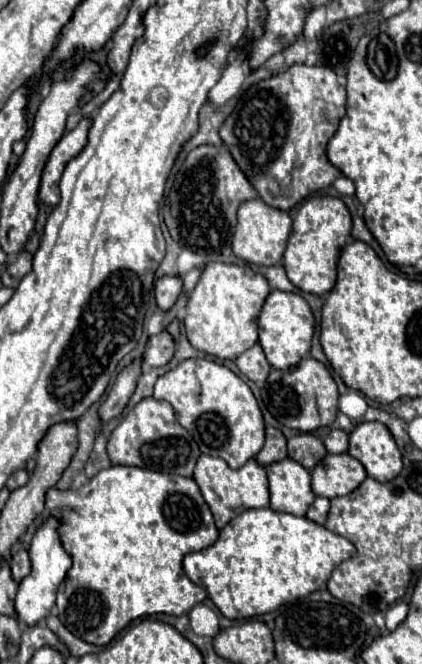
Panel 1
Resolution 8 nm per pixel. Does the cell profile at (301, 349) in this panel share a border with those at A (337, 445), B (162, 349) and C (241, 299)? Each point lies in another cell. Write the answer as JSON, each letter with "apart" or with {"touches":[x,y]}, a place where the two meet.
{"A":"apart","B":"apart","C":{"touches":[258,316]}}

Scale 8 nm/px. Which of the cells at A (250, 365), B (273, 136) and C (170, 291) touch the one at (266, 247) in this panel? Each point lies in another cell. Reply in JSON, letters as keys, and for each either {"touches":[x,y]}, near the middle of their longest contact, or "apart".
{"A":"apart","B":{"touches":[273,206]},"C":"apart"}

